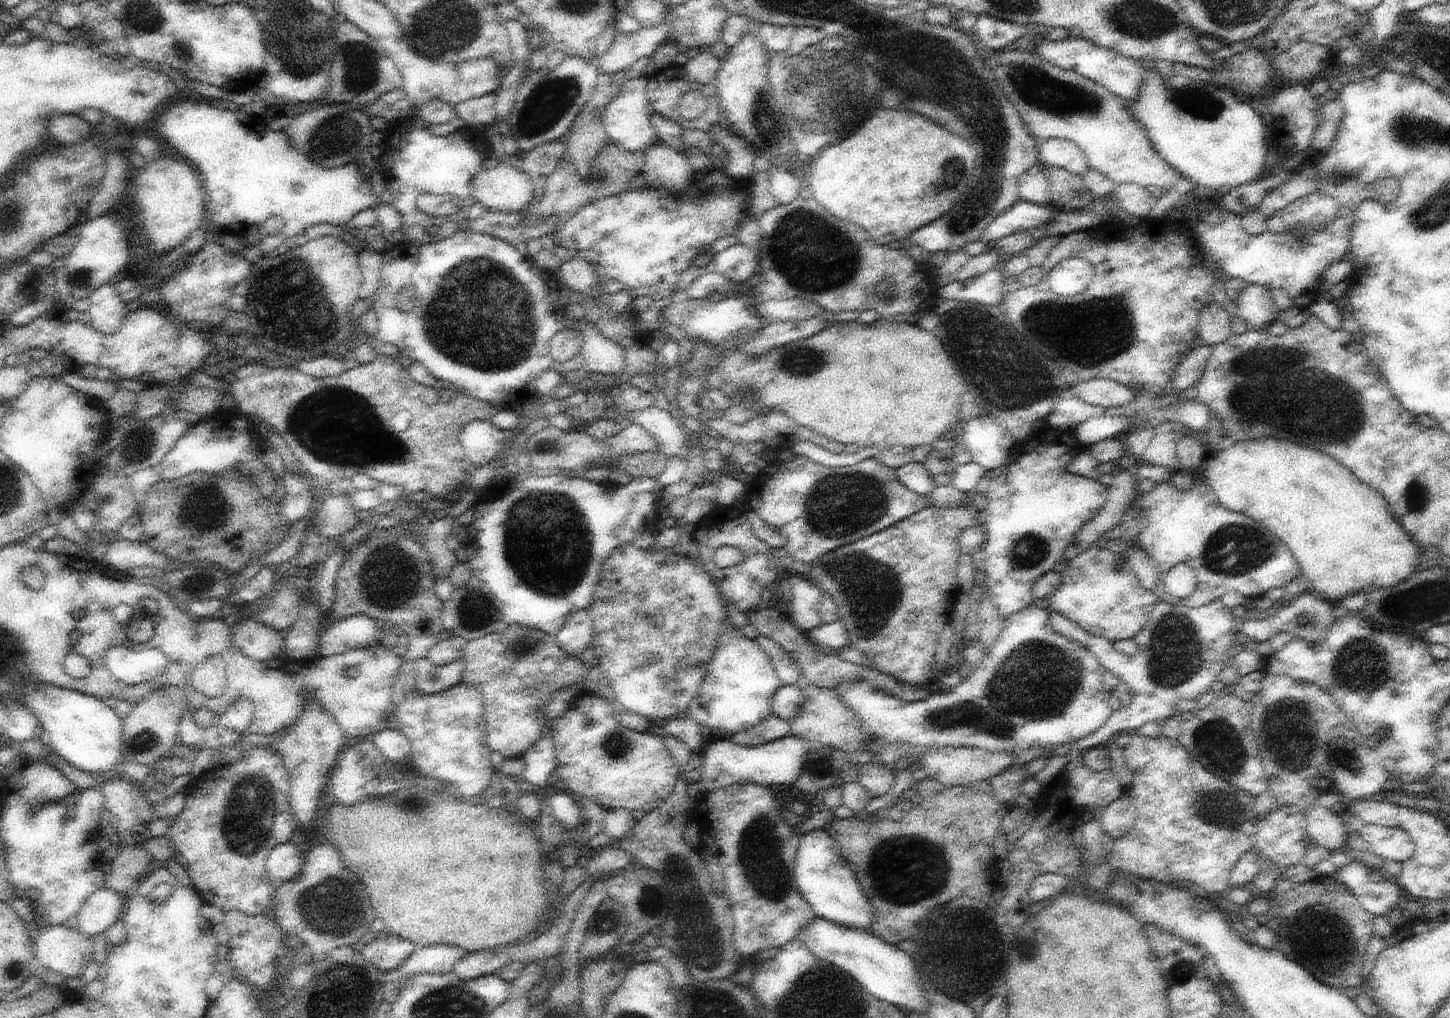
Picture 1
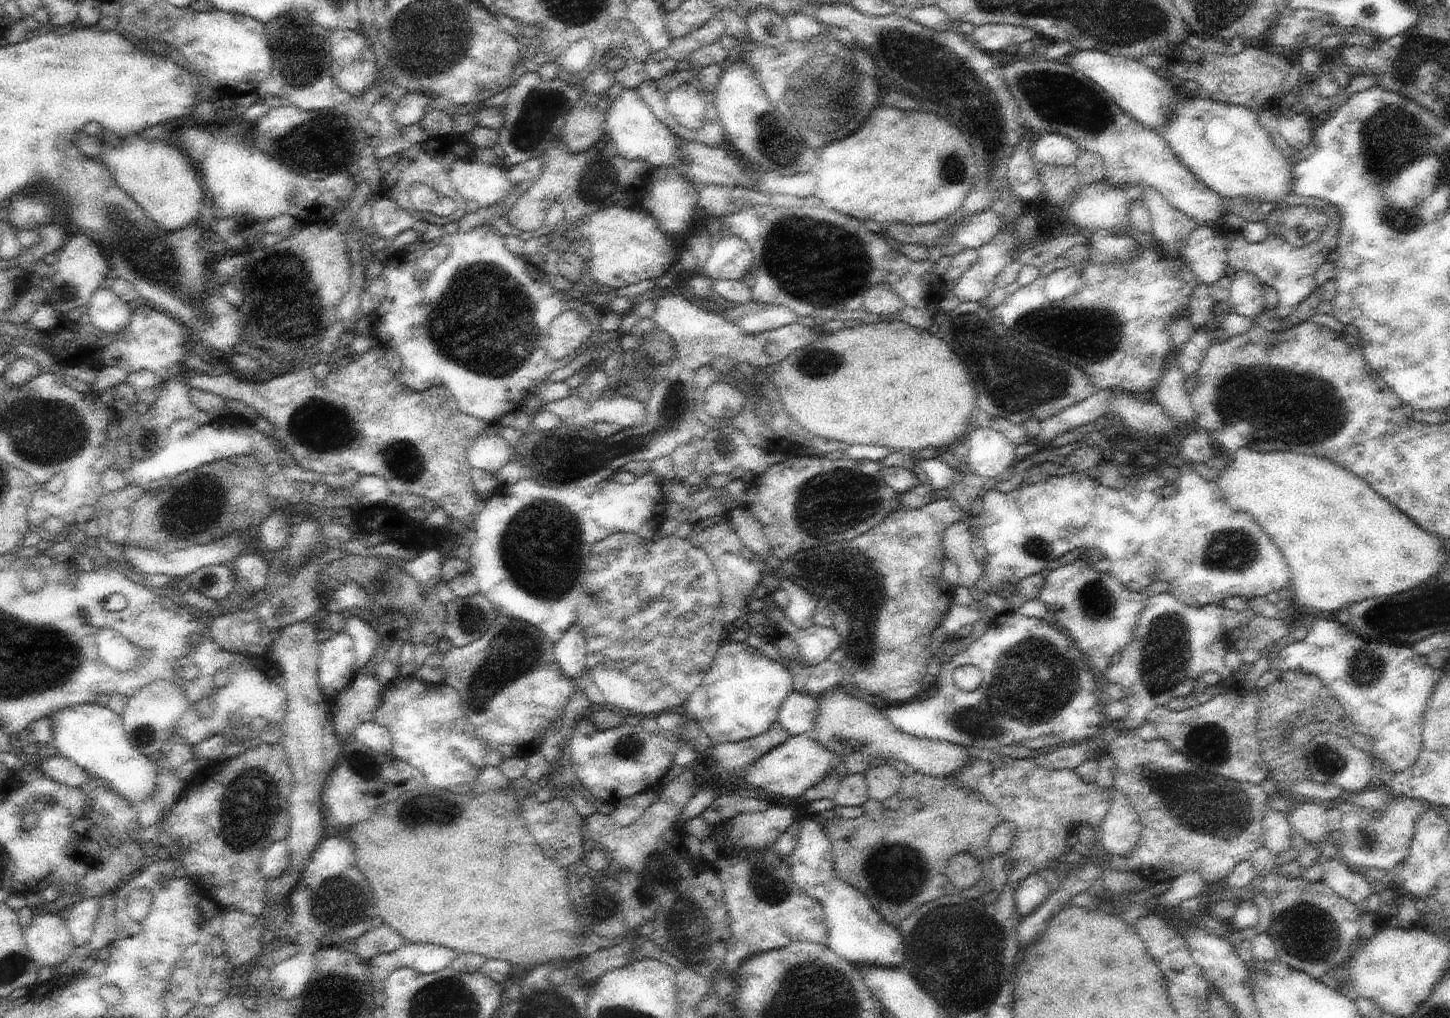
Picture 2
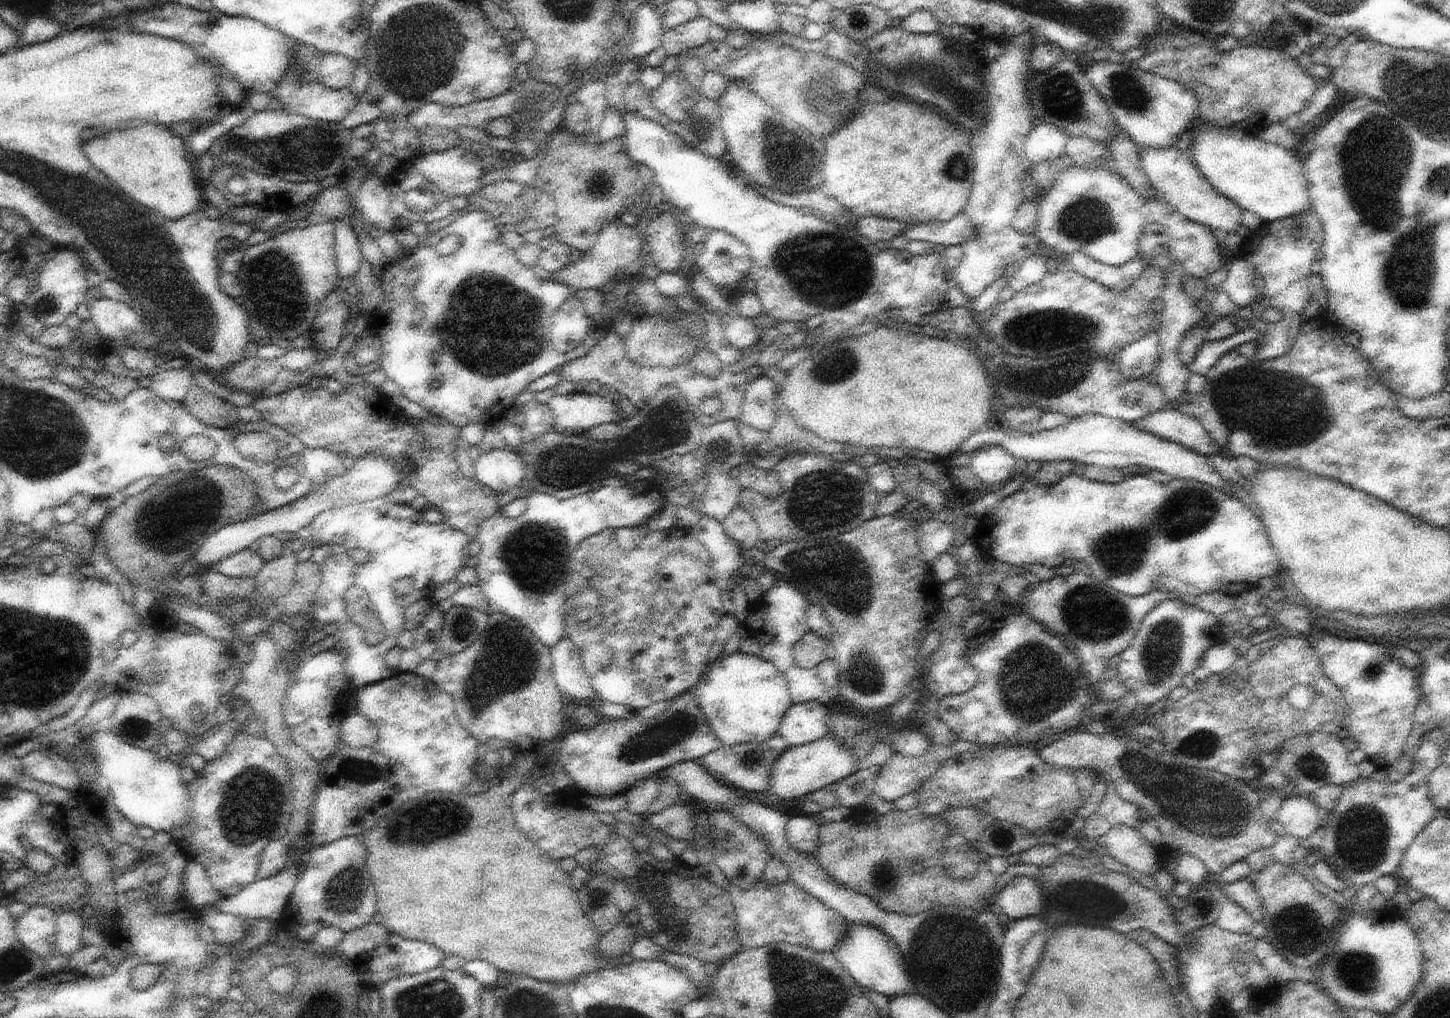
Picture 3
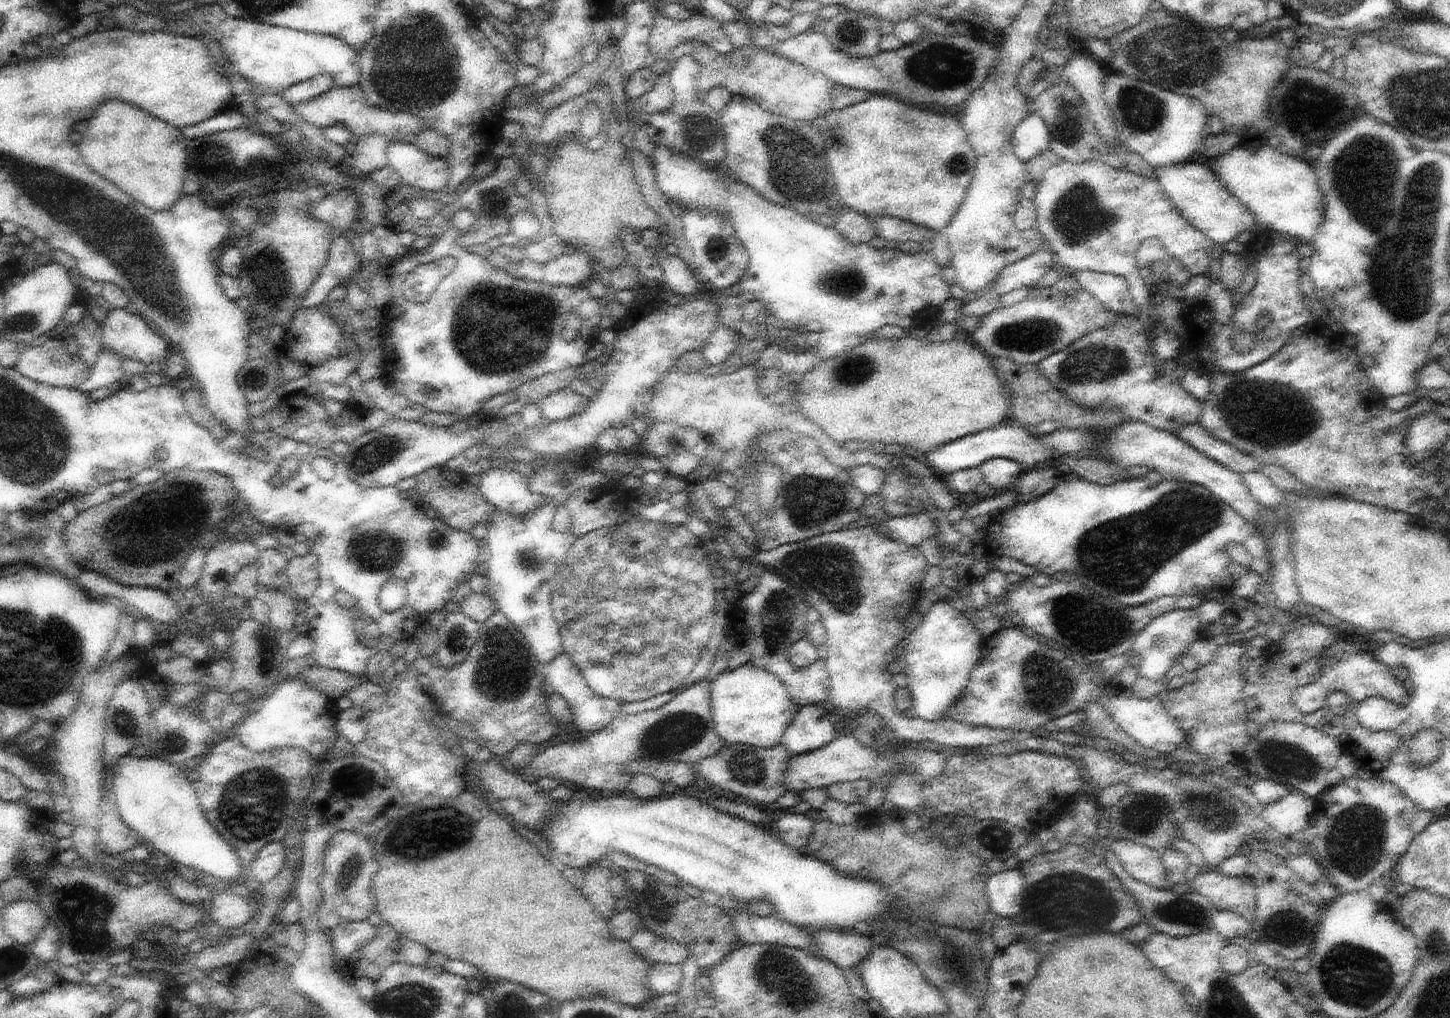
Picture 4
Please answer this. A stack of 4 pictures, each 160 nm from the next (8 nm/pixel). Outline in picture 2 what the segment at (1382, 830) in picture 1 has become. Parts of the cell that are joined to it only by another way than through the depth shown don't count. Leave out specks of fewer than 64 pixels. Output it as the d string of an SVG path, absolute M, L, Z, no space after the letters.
M1389 792L1390 795L1397 797L1396 802L1376 810L1379 812L1379 816L1374 818L1371 814L1372 809L1365 809L1359 811L1348 811L1344 812L1340 824L1337 828L1337 839L1342 840L1344 846L1337 845L1339 855L1338 857L1344 858L1346 864L1350 865L1352 869L1358 871L1366 871L1371 867L1375 866L1382 870L1392 870L1394 866L1404 862L1404 859L1410 854L1411 842L1413 841L1413 834L1415 831L1415 824L1418 818L1421 817L1425 810L1432 808L1425 800L1417 799L1416 797L1398 796Z

